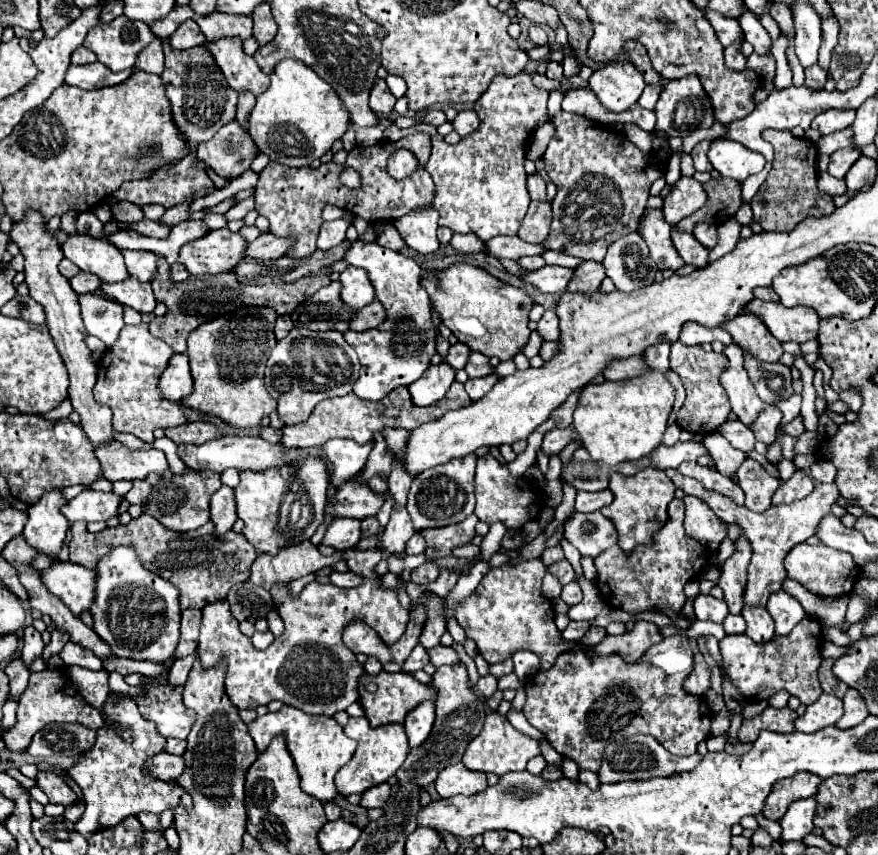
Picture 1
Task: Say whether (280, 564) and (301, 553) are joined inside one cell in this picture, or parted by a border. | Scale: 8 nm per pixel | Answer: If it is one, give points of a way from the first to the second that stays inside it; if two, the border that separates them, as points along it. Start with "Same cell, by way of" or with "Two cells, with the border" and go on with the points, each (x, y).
Same cell, by way of (290, 561)

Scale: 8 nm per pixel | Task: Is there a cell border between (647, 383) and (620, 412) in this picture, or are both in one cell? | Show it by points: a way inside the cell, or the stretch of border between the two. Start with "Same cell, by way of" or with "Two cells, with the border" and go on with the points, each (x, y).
Same cell, by way of (643, 398), (612, 407)

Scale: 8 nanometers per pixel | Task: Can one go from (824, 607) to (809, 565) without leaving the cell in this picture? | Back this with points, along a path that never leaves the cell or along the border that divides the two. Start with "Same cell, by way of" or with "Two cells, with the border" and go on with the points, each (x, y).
Two cells, with the border (787, 578), (796, 580), (811, 594), (823, 596), (824, 598), (841, 598), (842, 596), (849, 595)

